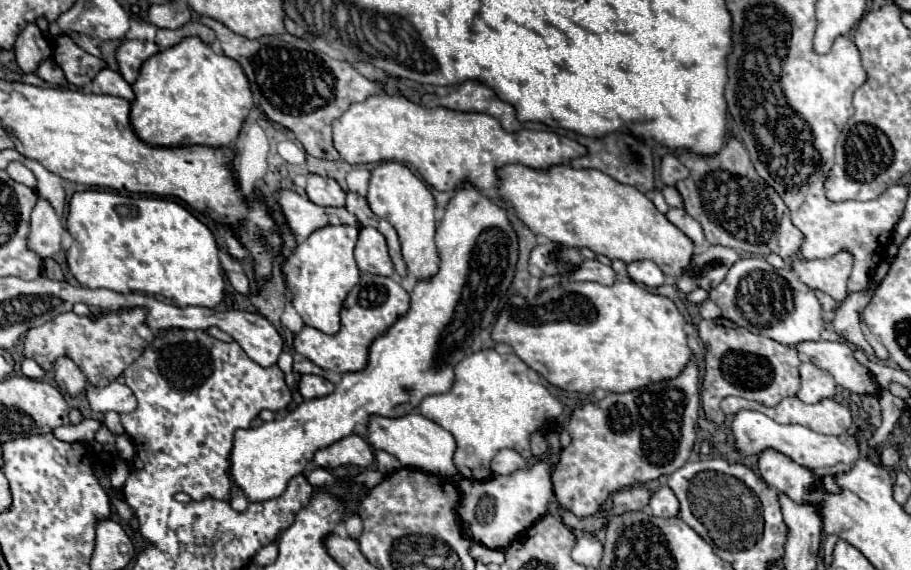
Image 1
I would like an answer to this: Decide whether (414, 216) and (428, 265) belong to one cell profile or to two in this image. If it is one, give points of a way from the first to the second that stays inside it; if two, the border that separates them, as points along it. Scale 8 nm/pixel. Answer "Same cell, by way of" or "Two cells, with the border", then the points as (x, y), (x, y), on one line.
Same cell, by way of (430, 249)

